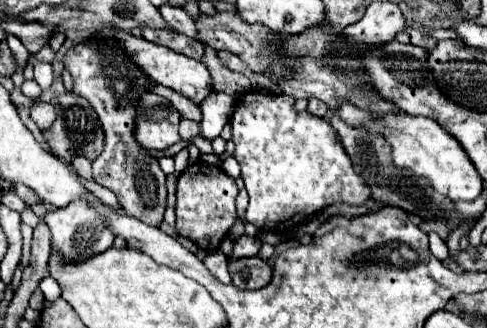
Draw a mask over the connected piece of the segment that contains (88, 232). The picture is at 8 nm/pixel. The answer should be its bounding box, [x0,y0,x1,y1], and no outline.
[43,199,113,259]

